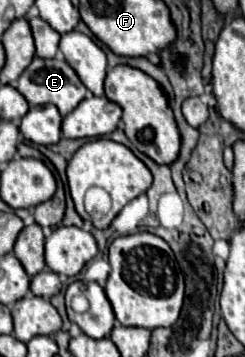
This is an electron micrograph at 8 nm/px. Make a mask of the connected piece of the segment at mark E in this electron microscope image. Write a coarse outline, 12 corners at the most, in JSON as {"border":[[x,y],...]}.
{"border":[[62,55],[36,57],[18,79],[32,107],[68,115],[86,97]]}

